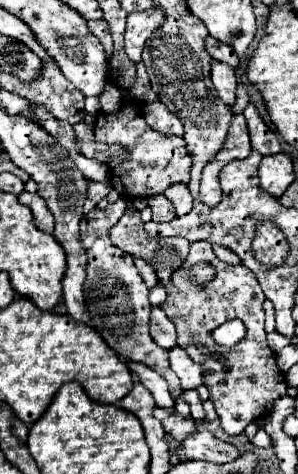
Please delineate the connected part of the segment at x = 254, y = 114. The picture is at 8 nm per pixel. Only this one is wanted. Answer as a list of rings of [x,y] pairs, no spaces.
[[[249,104],[245,108],[243,116],[247,118],[247,124],[249,124],[253,150],[257,150],[263,156],[271,156],[271,154],[281,152],[281,144],[279,144],[277,136],[265,126],[265,122],[261,120],[261,116],[259,116],[259,112],[257,112],[257,108],[253,104]]]

